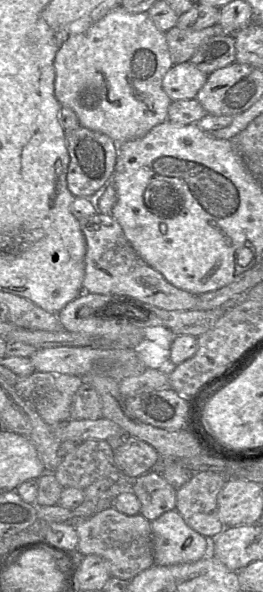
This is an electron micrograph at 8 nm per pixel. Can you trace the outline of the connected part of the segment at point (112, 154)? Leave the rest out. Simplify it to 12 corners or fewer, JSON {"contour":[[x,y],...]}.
{"contour":[[79,126],[66,135],[67,187],[98,199],[117,144]]}

